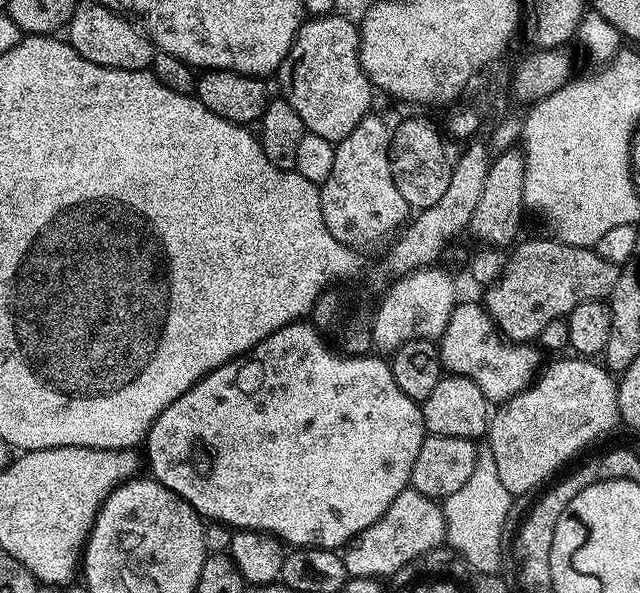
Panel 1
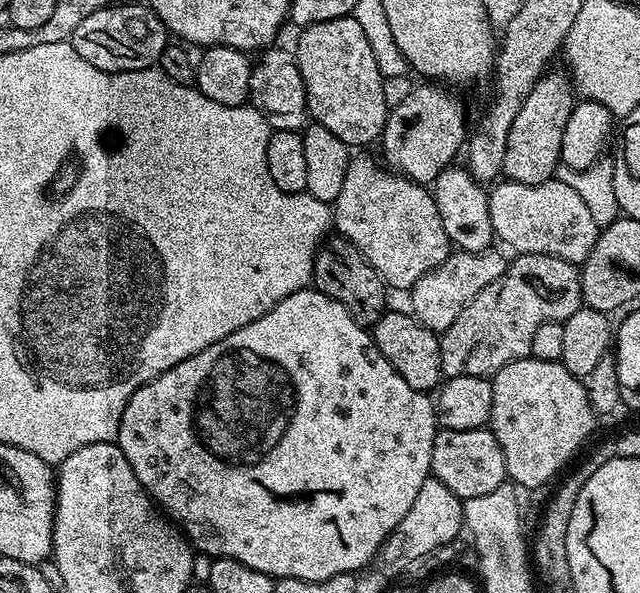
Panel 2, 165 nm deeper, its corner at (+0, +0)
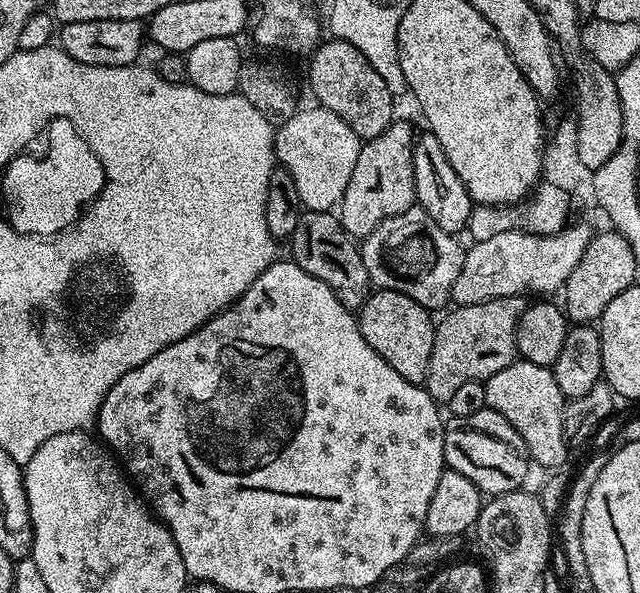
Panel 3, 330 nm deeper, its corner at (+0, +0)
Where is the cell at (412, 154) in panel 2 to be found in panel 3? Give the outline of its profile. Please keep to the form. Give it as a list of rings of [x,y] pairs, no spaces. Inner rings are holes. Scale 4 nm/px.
[[[400,118],[393,119],[391,126],[382,134],[361,143],[358,162],[354,162],[354,174],[350,174],[346,194],[338,205],[340,224],[349,236],[366,237],[386,218],[402,214],[416,204],[413,143],[414,131]]]

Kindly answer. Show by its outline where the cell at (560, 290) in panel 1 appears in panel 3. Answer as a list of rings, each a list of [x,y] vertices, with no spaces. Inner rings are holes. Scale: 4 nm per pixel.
[[[524,296],[494,298],[477,304],[461,304],[436,324],[434,350],[423,387],[433,401],[446,402],[458,386],[466,382],[489,380],[498,370],[506,370],[517,359],[516,327],[526,307]]]

